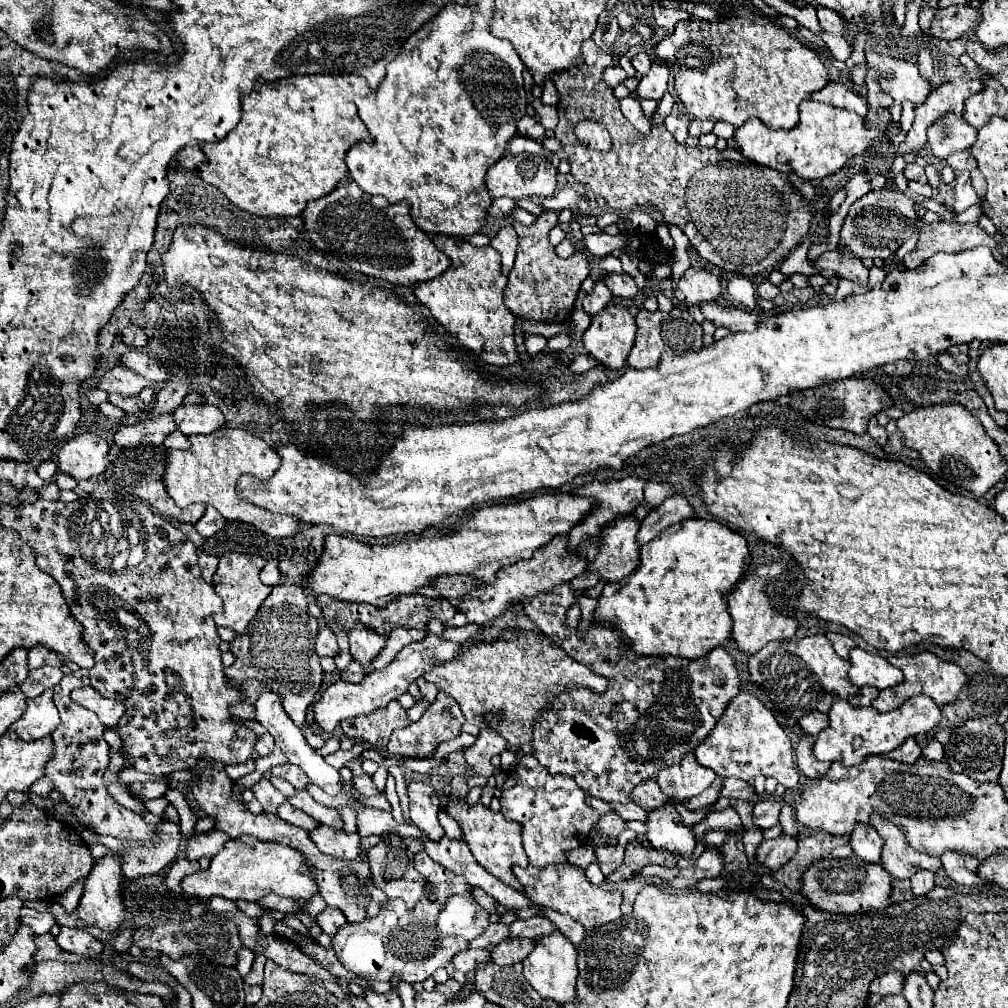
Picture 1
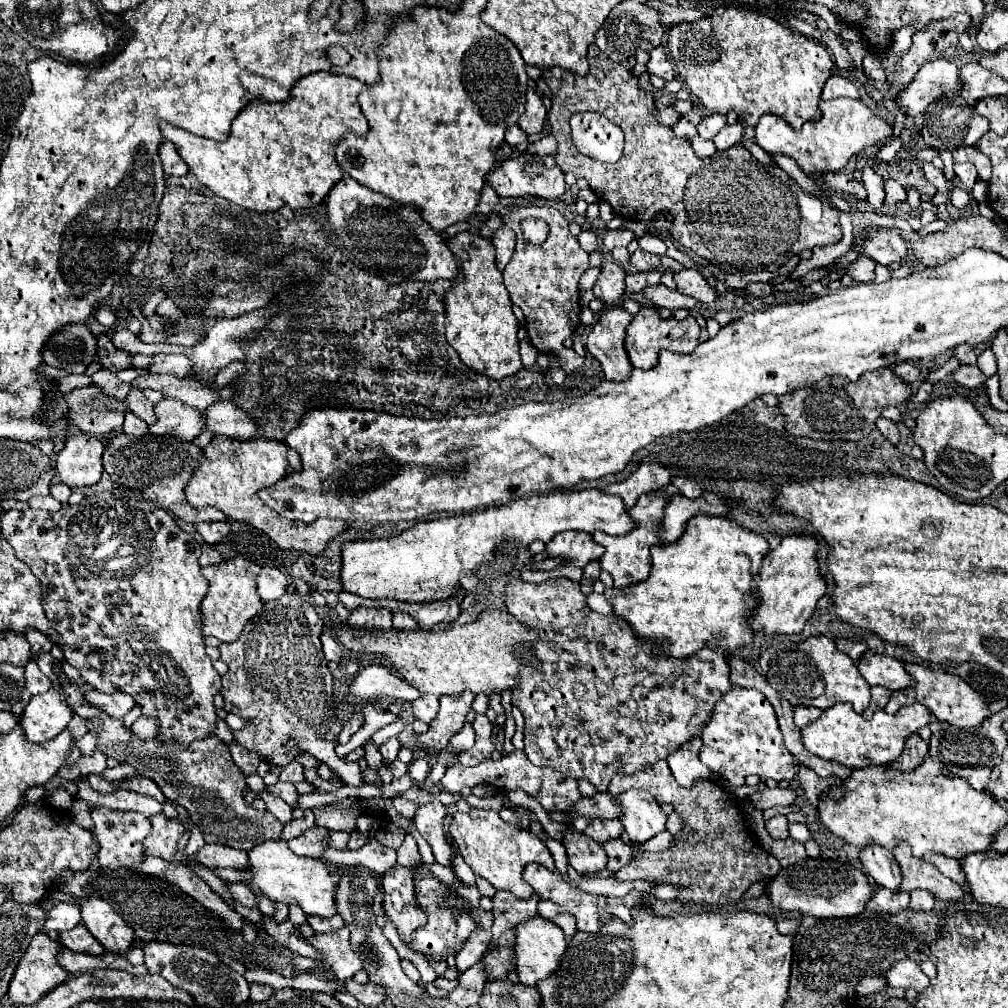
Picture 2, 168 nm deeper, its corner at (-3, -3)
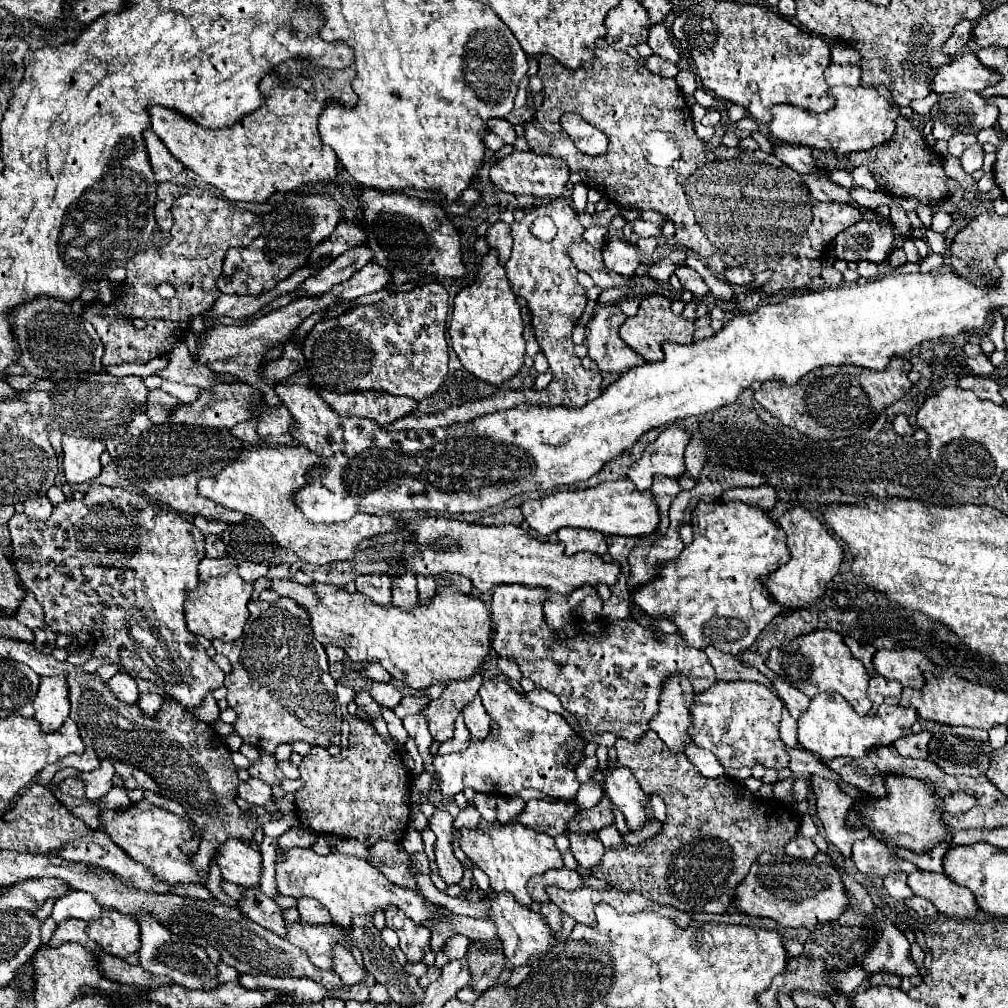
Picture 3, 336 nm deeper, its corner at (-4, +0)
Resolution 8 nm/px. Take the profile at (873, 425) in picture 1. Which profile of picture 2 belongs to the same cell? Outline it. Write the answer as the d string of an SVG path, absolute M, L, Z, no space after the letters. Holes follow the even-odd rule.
M879 418L879 420L877 420L877 428L883 432L883 436L885 436L887 440L893 440L893 444L899 442L899 428L897 428L895 422L885 420L885 418Z

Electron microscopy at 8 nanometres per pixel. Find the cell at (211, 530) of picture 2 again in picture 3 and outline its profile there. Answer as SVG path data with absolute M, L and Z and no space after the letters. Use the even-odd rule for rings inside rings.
M198 515L194 519L194 525L200 529L202 535L220 535L226 529L224 523L220 523L220 521L206 521L206 517L202 517L202 515Z

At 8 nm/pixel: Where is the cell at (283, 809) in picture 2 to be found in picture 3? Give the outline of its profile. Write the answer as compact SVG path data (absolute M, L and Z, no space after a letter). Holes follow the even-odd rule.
M250 777L248 783L240 781L238 795L242 799L246 799L250 805L268 805L272 801L272 789L270 789L270 785L266 785L260 779L254 779L254 777Z

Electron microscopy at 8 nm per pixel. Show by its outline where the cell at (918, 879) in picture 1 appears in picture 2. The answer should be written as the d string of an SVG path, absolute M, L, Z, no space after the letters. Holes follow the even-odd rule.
M913 890L911 892L911 904L909 904L911 910L929 912L933 908L933 904L935 904L935 898L929 892L925 892L925 890Z

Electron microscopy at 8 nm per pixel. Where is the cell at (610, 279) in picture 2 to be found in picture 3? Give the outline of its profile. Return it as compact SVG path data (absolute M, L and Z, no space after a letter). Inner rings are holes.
M612 237L606 245L606 249L602 251L602 259L604 259L604 265L618 273L618 275L634 275L636 267L640 265L640 257L638 257L638 249L618 237Z

